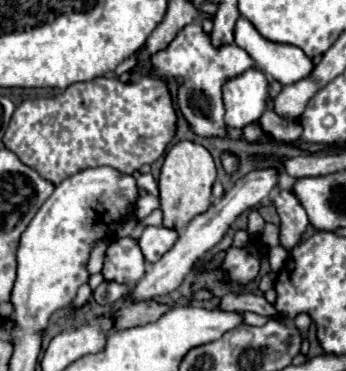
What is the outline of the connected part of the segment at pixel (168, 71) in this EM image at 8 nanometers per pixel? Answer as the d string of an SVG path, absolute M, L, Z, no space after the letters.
M192 22L184 26L174 40L160 52L150 56L150 70L146 76L172 80L180 78L176 110L186 118L190 130L204 138L228 138L228 126L224 124L224 104L222 86L254 66L254 60L236 44L224 44L220 48L212 46L210 34L202 30L200 24Z

